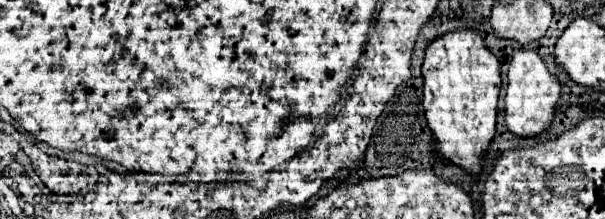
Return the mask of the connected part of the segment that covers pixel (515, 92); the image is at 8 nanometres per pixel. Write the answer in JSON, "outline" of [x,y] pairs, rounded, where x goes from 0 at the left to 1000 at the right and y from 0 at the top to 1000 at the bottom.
{"outline":[[[856,219],[846,247],[836,420],[836,575],[853,621],[886,621],[909,575],[926,438],[926,374],[906,329],[886,228]]]}

